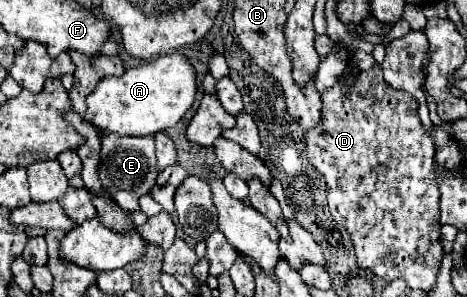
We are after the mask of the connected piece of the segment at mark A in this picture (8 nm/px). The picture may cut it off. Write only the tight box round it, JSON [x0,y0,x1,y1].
[86,53,196,137]

